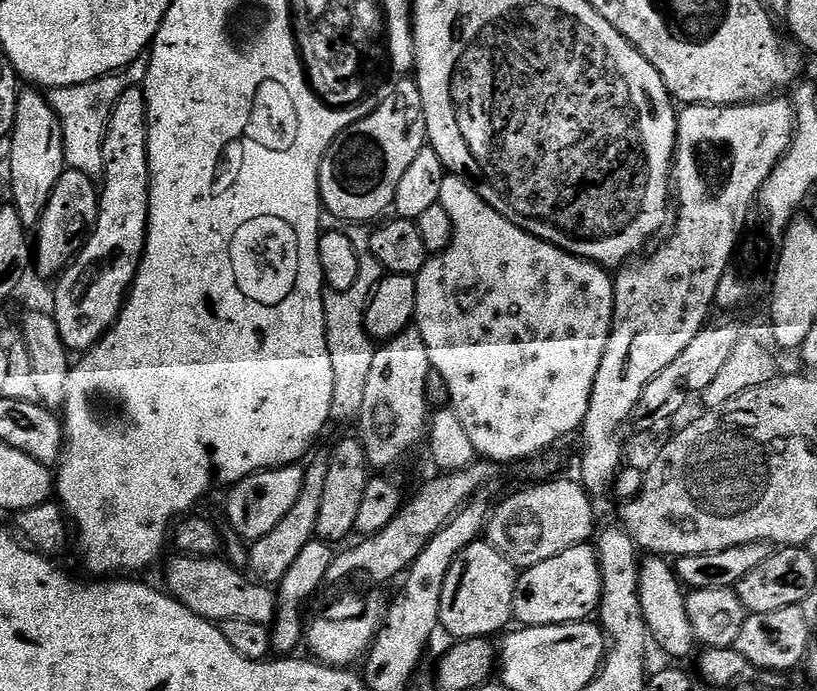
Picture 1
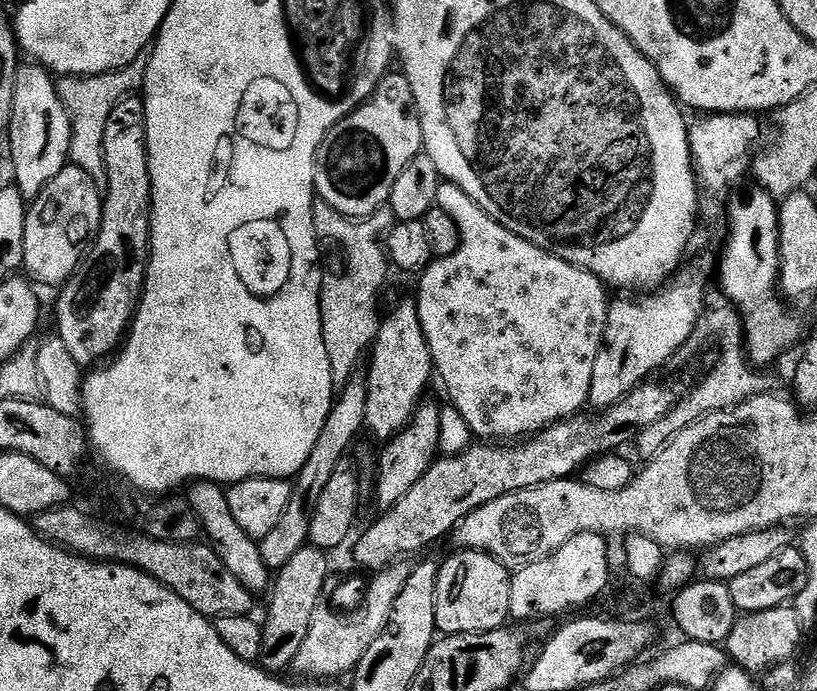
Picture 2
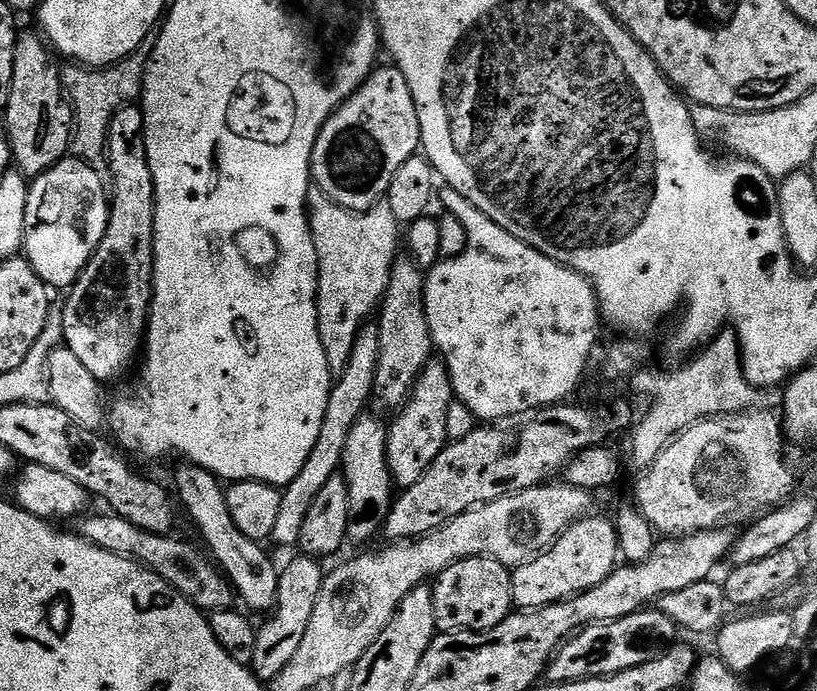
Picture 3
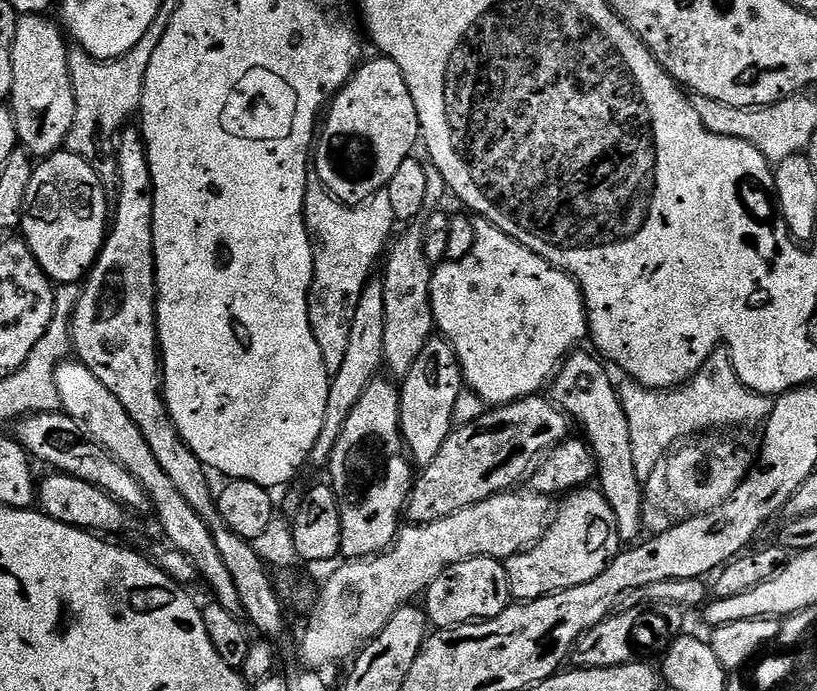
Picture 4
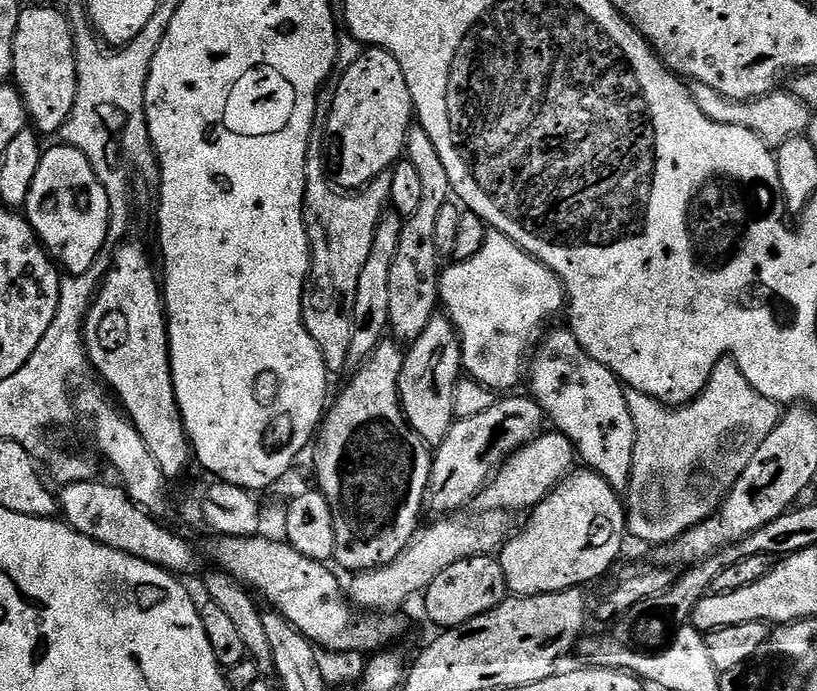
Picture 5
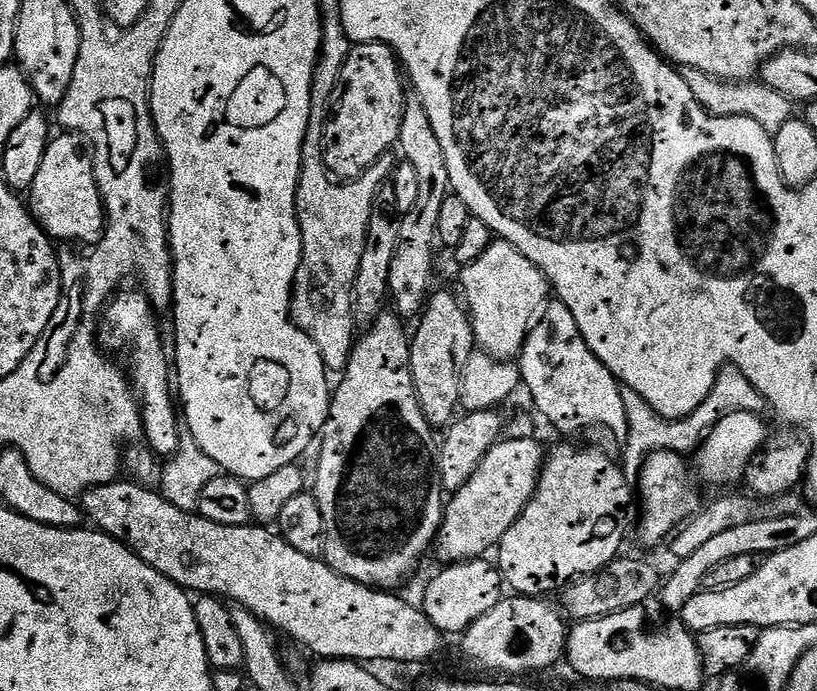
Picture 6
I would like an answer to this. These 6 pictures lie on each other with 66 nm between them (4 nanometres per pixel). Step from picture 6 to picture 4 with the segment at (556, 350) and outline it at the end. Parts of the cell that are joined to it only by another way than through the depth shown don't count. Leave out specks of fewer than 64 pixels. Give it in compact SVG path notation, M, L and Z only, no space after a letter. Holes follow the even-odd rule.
M577 350L567 357L566 363L558 373L558 404L575 423L577 420L584 427L586 443L596 456L599 491L604 493L608 505L614 510L621 541L632 546L645 535L643 532L646 492L642 487L642 477L634 470L630 426L624 407L620 404L617 385L612 385L611 378L604 373L605 365L595 355L592 356L587 356L584 350Z

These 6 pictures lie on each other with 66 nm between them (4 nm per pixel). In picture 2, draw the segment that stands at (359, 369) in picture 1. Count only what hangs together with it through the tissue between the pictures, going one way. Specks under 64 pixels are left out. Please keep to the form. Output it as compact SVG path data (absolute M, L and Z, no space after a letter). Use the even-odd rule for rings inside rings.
M322 199L313 203L312 213L317 237L324 242L333 240L344 251L344 273L341 276L325 275L320 285L322 338L326 342L326 354L330 357L333 385L343 390L357 375L359 368L356 367L365 363L380 329L382 316L376 313L376 307L380 304L384 279L390 273L390 261L382 237L392 227L394 217L392 209L387 206L367 218L344 216Z

